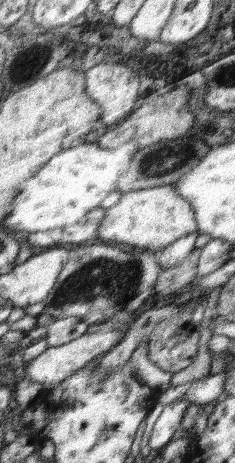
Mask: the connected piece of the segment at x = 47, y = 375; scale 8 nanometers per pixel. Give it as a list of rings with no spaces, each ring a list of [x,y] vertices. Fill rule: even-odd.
[[[98,330],[95,333],[85,333],[69,343],[58,345],[57,348],[51,347],[43,351],[39,357],[31,360],[24,367],[25,375],[22,379],[33,383],[43,383],[46,387],[56,385],[63,379],[72,376],[75,371],[84,367],[89,361],[94,361],[97,357],[104,356],[109,352],[117,342],[122,339],[123,331],[103,331]]]

